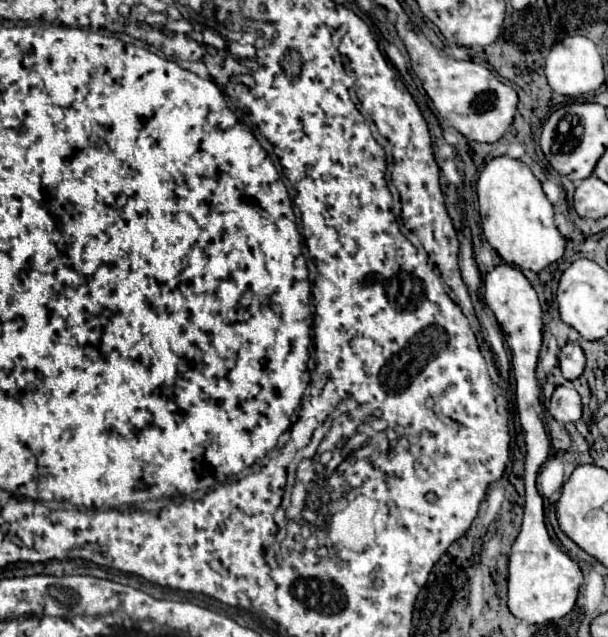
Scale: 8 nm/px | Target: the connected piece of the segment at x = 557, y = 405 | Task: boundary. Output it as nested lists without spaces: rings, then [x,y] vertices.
[[[557,387],[553,397],[551,397],[551,407],[549,413],[559,421],[559,423],[571,423],[581,419],[581,397],[575,389],[571,387]]]

